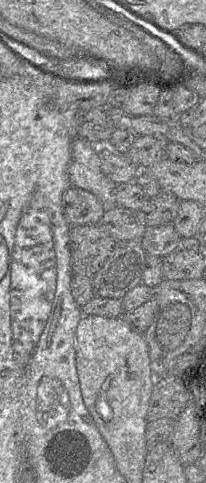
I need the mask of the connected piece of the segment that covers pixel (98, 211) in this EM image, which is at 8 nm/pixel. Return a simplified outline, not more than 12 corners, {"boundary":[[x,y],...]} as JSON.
{"boundary":[[76,187],[62,196],[68,224],[99,224],[105,208]]}

